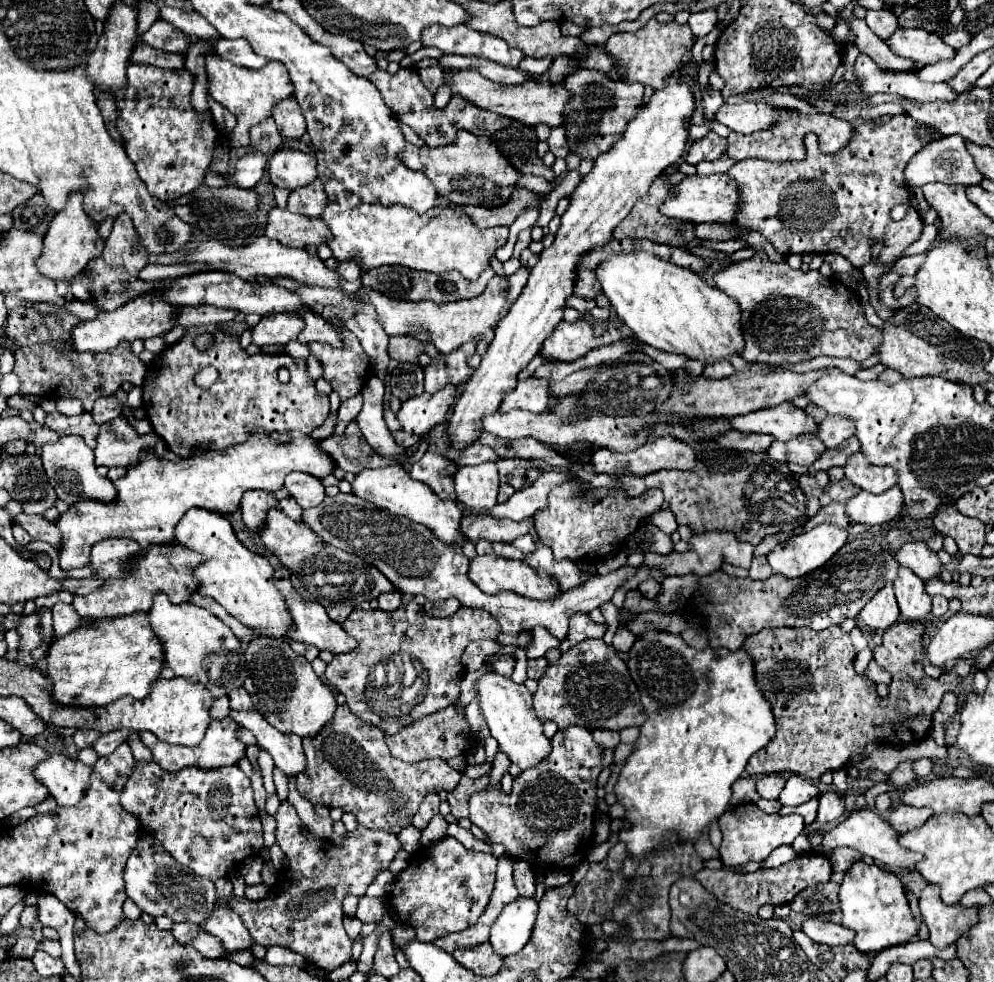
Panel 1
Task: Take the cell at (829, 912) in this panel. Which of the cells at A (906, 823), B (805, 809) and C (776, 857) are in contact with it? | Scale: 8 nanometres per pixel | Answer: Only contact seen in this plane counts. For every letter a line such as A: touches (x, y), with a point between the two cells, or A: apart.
A: apart
B: apart
C: apart

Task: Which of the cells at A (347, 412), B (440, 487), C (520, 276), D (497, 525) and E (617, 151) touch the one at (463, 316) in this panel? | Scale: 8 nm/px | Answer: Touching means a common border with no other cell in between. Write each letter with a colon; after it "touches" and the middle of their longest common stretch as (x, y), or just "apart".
A: apart
B: apart
C: touches (507, 291)
D: apart
E: touches (498, 323)

